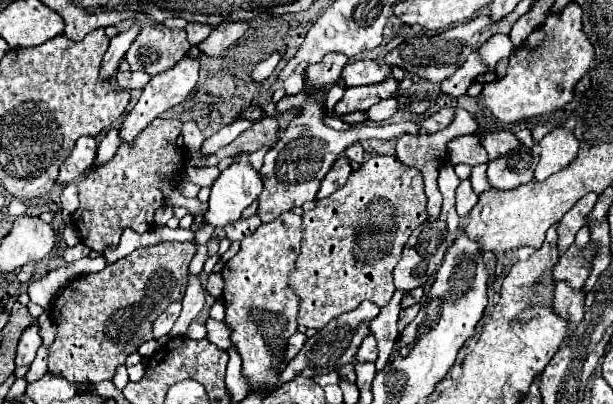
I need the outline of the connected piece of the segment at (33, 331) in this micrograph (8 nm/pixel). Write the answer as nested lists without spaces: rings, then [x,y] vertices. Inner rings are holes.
[[[34,319],[34,323],[28,327],[28,331],[24,331],[20,335],[20,341],[18,341],[18,353],[16,353],[16,365],[22,367],[22,365],[30,365],[36,357],[36,351],[38,347],[42,345],[42,337],[40,337],[40,327],[38,327],[38,321]]]

